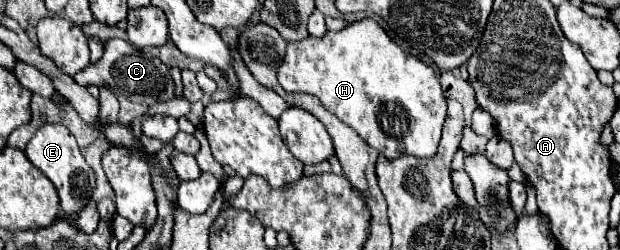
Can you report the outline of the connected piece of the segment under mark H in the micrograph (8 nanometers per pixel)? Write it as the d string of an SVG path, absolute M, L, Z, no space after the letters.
M372 18L352 22L340 32L326 32L320 38L308 36L300 42L288 44L286 54L278 64L278 84L286 92L316 96L326 110L336 114L370 148L378 150L388 160L394 160L402 154L418 158L430 158L436 154L446 118L446 98L438 78L428 64L412 54L406 54L394 40L390 40Z

